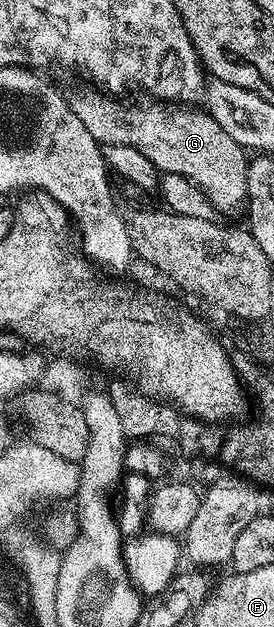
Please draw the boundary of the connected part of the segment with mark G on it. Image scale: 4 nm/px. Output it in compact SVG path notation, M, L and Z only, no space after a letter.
M95 90L88 91L85 95L71 96L70 102L74 113L78 117L78 121L82 121L82 125L86 125L86 129L90 132L90 137L94 137L96 142L101 145L107 145L113 143L114 145L130 145L134 149L138 149L138 153L142 153L152 162L153 167L156 168L157 172L163 173L164 175L181 175L183 179L188 180L189 183L198 188L198 190L206 196L206 198L212 202L213 208L217 212L220 211L236 211L245 206L246 203L246 169L248 168L248 160L250 158L249 152L244 150L242 145L238 145L238 141L234 141L234 137L230 137L230 133L226 133L226 129L222 129L222 125L218 125L218 121L214 121L214 117L210 117L207 112L203 110L192 111L196 109L189 109L184 105L163 105L159 102L151 102L150 107L128 107L124 108L122 104L115 103L113 96L108 93L97 93Z

